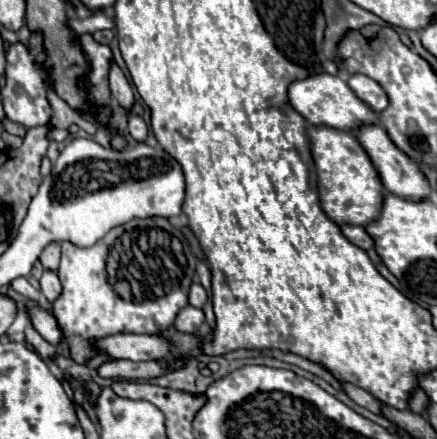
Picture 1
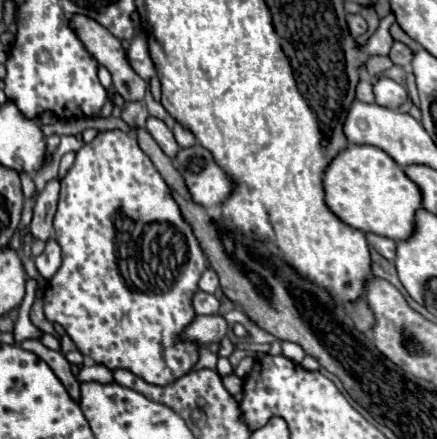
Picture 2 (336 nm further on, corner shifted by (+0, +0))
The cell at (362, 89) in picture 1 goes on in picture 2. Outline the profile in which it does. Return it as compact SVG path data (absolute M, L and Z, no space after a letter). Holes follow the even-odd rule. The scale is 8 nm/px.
M380 77L374 83L374 97L376 103L388 109L398 109L404 101L406 101L406 91L400 83L388 79L388 77Z

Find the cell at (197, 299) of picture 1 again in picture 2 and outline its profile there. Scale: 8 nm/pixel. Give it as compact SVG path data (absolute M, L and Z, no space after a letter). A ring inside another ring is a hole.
M206 269L204 275L200 277L198 287L202 291L206 291L206 293L216 293L216 289L218 289L218 277L216 277L216 273L212 269Z

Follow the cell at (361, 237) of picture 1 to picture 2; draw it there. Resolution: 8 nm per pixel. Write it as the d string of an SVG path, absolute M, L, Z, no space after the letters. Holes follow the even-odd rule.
M368 233L366 235L366 241L370 247L374 247L382 257L386 257L388 261L394 261L394 255L396 255L396 245L392 239L388 237L382 237L382 235L374 235L374 233Z

